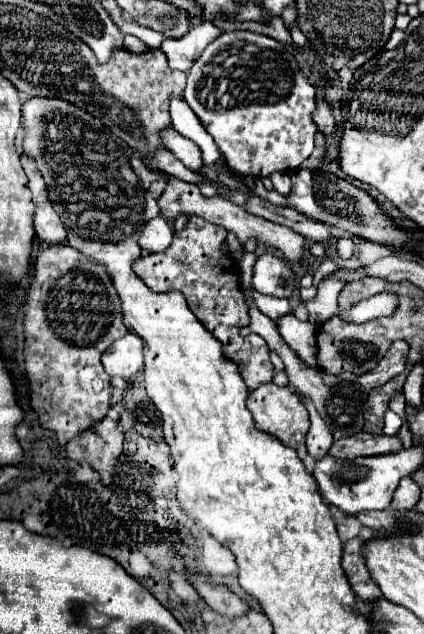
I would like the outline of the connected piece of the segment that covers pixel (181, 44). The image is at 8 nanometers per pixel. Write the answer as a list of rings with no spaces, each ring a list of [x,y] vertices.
[[[202,22],[200,26],[192,26],[182,38],[166,38],[160,48],[166,52],[172,70],[188,72],[204,48],[220,34],[224,34],[222,28],[214,26],[212,22]]]

